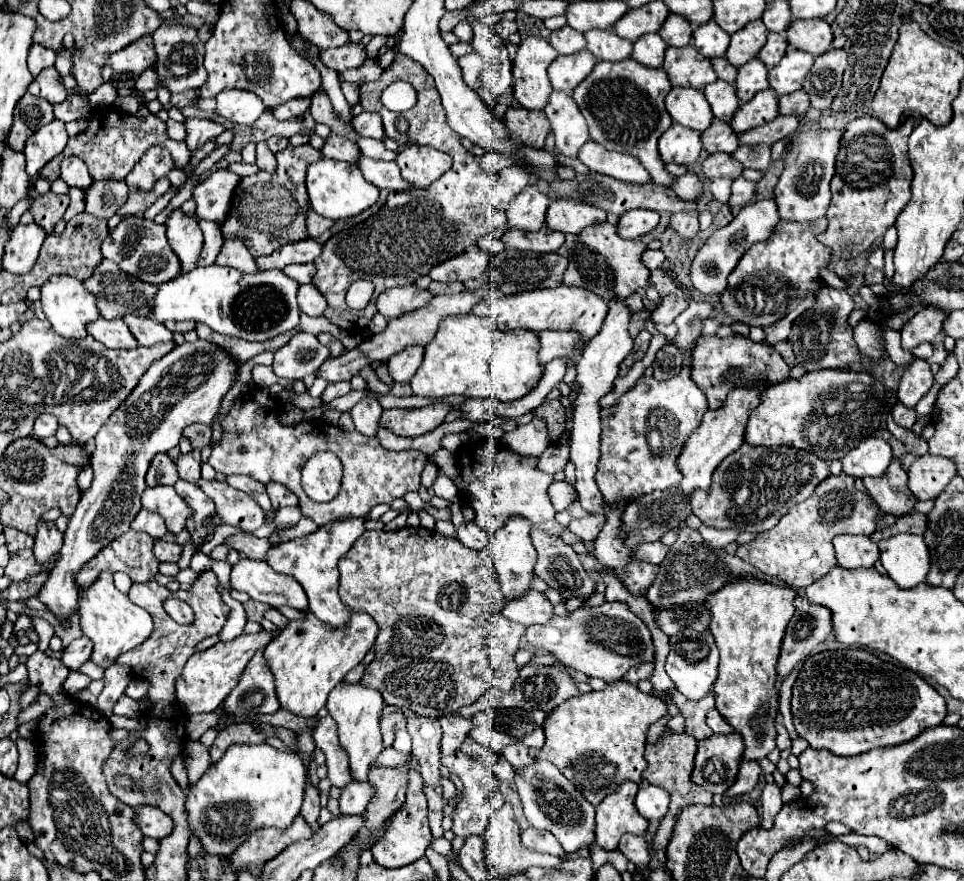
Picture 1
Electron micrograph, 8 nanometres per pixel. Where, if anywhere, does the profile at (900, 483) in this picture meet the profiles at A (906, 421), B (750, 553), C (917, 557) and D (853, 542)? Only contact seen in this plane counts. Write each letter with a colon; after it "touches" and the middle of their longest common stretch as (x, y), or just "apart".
A: apart
B: touches (873, 500)
C: apart
D: apart

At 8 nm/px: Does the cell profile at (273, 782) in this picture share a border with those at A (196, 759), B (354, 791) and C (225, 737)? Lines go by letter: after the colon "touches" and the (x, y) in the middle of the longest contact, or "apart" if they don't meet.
A: touches (201, 775)
B: apart
C: touches (238, 743)

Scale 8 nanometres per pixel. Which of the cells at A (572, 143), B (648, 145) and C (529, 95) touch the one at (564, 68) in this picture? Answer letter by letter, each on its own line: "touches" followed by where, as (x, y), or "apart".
A: touches (562, 91)
B: touches (585, 77)
C: touches (548, 74)

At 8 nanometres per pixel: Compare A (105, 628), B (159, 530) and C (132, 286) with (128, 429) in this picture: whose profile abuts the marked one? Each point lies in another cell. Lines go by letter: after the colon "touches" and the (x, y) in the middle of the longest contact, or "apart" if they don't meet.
A: touches (78, 599)
B: touches (134, 516)
C: apart

